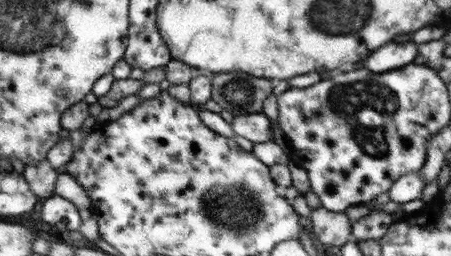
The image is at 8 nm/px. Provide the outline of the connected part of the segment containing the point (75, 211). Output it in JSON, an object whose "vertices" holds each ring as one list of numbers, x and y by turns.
{"vertices":[[57,195,44,200,40,210,45,216,45,222,49,224,67,224,69,230,75,231,83,226,83,216,77,204,63,196]]}

